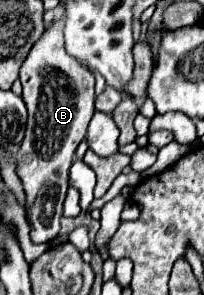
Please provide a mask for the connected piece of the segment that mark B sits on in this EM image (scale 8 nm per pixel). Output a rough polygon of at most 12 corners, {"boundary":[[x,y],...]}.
{"boundary":[[64,16],[20,68],[16,154],[30,238],[58,236],[68,170],[94,114],[94,74]]}

